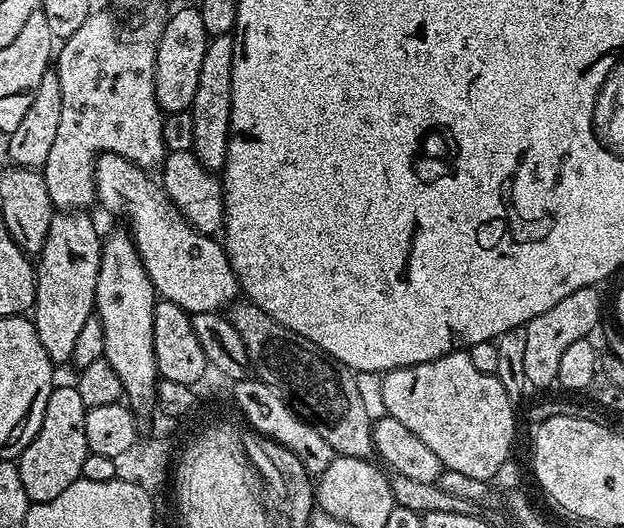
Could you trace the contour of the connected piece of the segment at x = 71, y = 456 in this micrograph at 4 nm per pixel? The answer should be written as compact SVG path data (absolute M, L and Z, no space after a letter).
M59 384L48 395L48 407L44 407L44 419L40 419L40 431L36 431L32 443L28 443L28 447L24 447L22 454L16 458L20 483L24 483L26 497L32 503L56 499L56 495L68 491L72 483L80 480L84 459L90 454L88 435L84 435L86 410L84 399L80 399L80 391L73 384Z

